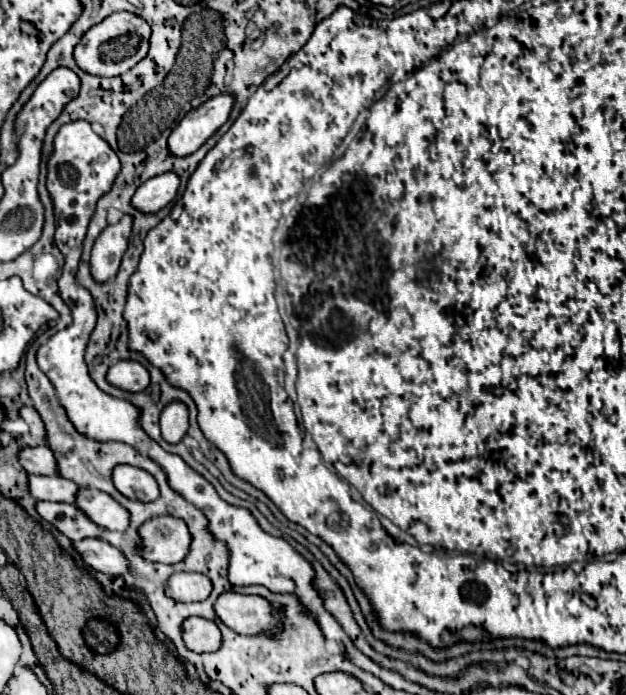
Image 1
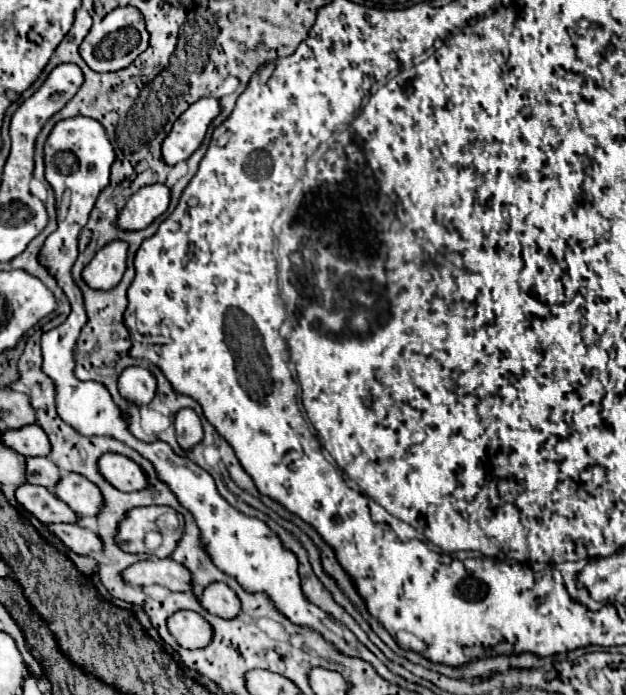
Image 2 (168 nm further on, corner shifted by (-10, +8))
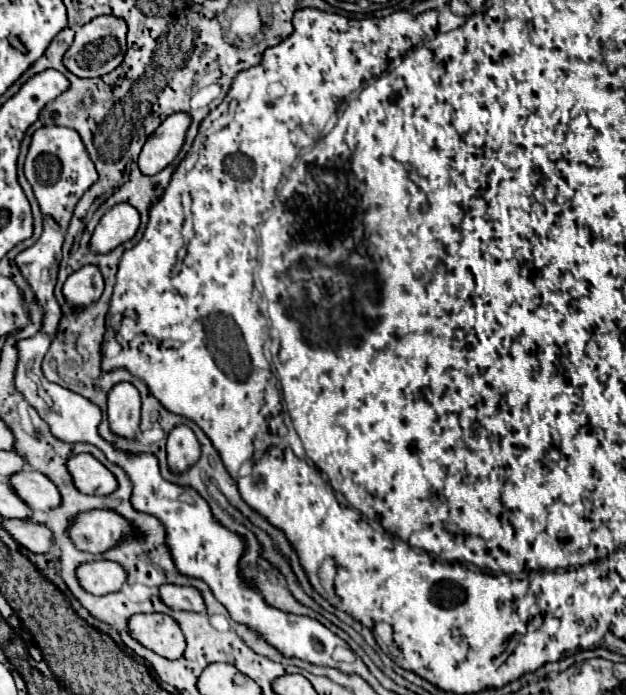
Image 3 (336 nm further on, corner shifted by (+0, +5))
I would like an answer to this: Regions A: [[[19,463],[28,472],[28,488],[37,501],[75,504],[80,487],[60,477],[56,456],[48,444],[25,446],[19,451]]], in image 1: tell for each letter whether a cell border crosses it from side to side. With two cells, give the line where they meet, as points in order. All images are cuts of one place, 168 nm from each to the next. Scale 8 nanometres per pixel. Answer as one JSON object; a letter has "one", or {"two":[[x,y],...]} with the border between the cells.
{"A":{"two":[[29,475],[44,475],[58,476]]}}

